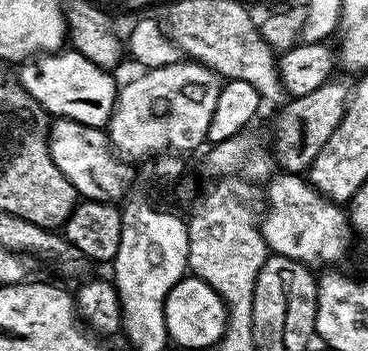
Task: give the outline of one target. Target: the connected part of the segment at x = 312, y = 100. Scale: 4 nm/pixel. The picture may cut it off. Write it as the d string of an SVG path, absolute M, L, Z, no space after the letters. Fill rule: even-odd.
M330 79L327 83L310 92L308 95L291 98L287 100L278 110L279 113L274 123L274 147L272 151L274 154L275 162L280 163L279 167L283 172L287 174L301 174L309 167L315 157L319 155L320 149L327 143L328 138L335 131L336 126L343 119L343 113L346 111L346 102L349 99L350 87L342 81L336 81L336 79Z

